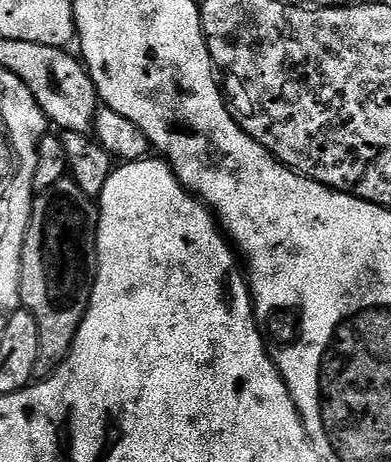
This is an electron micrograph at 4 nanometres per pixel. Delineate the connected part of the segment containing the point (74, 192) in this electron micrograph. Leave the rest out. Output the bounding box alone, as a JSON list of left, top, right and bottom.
[19,177,99,381]

